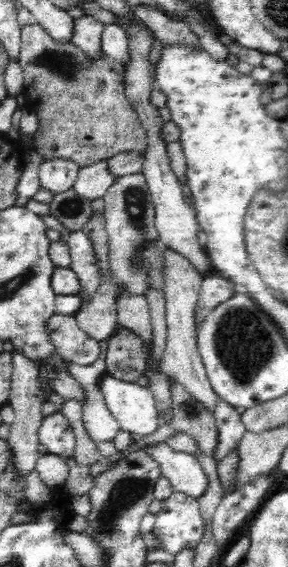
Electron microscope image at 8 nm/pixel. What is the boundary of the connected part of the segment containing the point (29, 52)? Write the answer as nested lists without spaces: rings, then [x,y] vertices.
[[[38,22],[33,25],[20,26],[20,32],[22,33],[21,49],[17,60],[20,63],[20,68],[22,69],[24,77],[23,93],[25,93],[25,97],[27,98],[25,100],[24,108],[28,111],[34,111],[37,113],[38,125],[36,126],[37,129],[34,133],[34,150],[38,154],[44,156],[44,160],[68,160],[74,162],[79,168],[84,168],[99,161],[106,161],[108,158],[120,154],[120,152],[134,152],[138,153],[138,155],[146,155],[146,150],[148,149],[148,136],[145,134],[145,129],[141,126],[138,113],[136,113],[134,107],[132,107],[132,105],[127,101],[127,95],[124,90],[125,68],[122,63],[116,62],[106,55],[102,56],[100,60],[94,61],[90,59],[90,57],[85,56],[84,53],[80,52],[80,49],[76,48],[76,45],[71,42],[56,42],[56,40],[52,39],[50,35],[46,34],[42,25]]]

